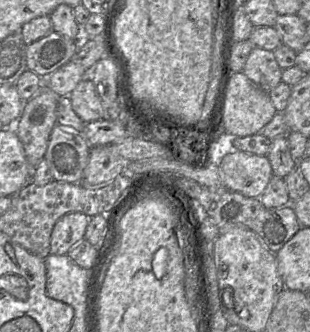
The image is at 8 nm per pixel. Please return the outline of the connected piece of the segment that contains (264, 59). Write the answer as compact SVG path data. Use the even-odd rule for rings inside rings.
M259 47L250 52L242 70L254 84L267 93L282 82L282 71L273 51Z

